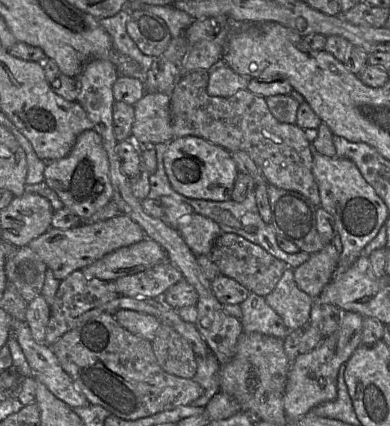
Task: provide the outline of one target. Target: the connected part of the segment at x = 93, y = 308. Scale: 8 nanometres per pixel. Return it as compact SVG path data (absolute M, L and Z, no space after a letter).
M82 270L72 272L60 281L54 302L50 306L45 343L52 346L65 333L93 317L104 313L114 315L118 310L119 297L120 295L115 290L114 281L88 278L82 273Z

